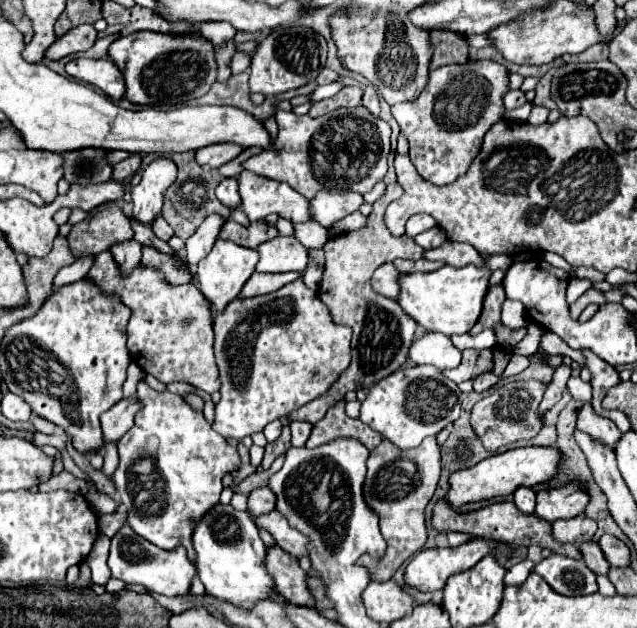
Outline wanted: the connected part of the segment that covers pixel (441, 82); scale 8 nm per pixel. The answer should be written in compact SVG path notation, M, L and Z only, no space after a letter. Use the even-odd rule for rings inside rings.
M468 60L466 64L450 64L450 66L442 66L430 72L428 84L416 100L392 106L392 114L396 122L400 124L402 134L410 142L410 160L422 178L426 178L432 184L442 186L466 174L472 160L480 152L484 134L492 128L492 124L504 118L504 112L506 112L504 94L510 92L508 84L510 82L508 82L506 66L492 62L492 60Z

